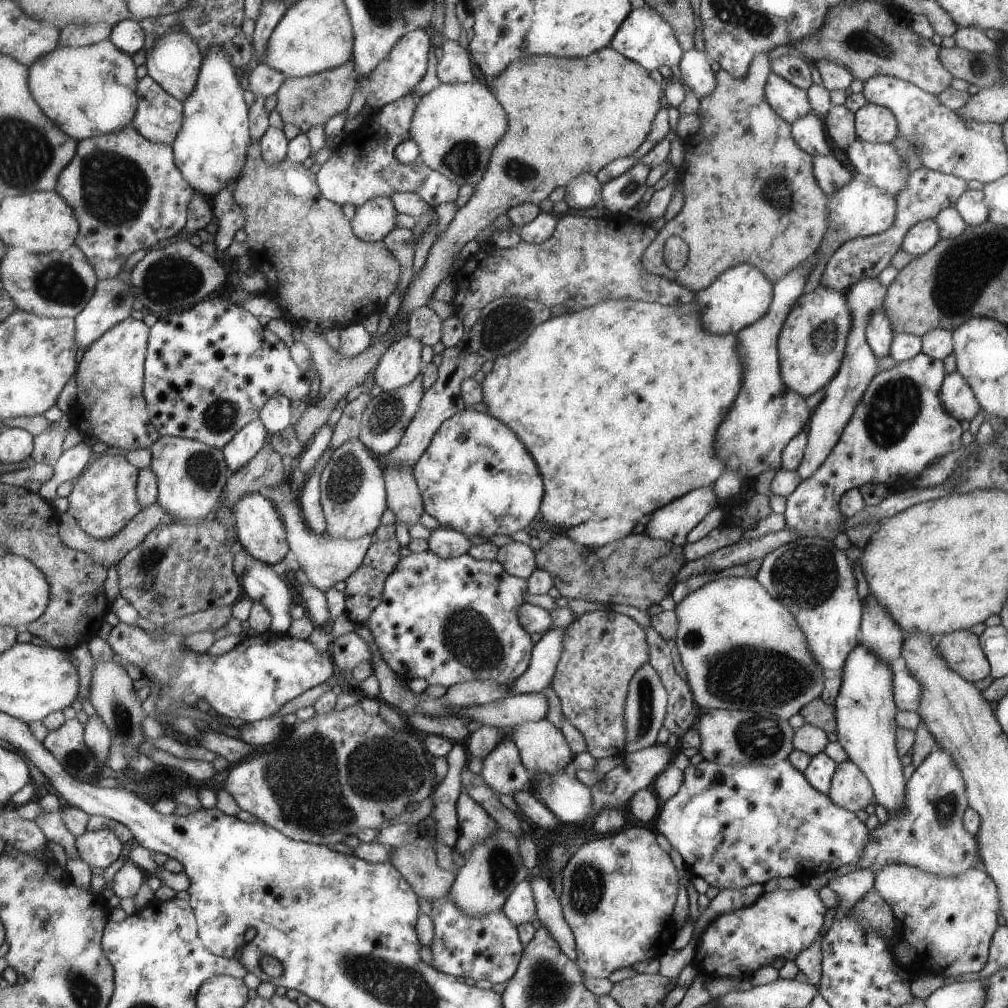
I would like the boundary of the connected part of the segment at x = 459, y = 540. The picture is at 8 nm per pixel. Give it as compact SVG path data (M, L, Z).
M438 527L428 538L429 550L442 558L456 558L466 554L472 544L465 534L448 527Z

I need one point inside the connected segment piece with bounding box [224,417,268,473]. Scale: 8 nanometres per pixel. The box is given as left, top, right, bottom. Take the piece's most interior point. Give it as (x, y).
(247, 443)

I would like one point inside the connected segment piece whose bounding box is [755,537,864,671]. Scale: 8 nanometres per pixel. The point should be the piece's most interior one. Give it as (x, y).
(812, 577)

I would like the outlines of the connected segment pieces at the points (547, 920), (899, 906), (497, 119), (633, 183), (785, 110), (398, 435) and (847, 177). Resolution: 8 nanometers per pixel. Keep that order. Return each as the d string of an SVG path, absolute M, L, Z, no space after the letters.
M537 875L529 878L536 902L539 920L558 941L558 946L569 955L576 958L576 943L572 930L563 915L559 897L554 892L553 885L547 876Z
M893 864L878 871L874 888L891 904L897 917L897 931L902 932L904 942L916 949L915 958L908 964L902 964L896 954L893 954L897 973L902 975L902 980L910 982L910 986L915 979L923 976L938 975L950 978L967 974L969 977L977 977L985 968L989 960L989 946L993 942L994 933L1000 928L998 916L1001 913L1000 891L988 872L974 867L972 870L966 870L966 874L954 878L940 878L908 864Z
M477 80L454 84L440 83L440 86L422 96L421 104L414 113L411 139L419 146L419 160L440 174L446 175L452 182L457 182L458 186L466 184L476 186L485 176L493 150L505 137L508 120L502 108L504 107L498 102L497 96L490 90L488 84L483 85Z
M638 162L621 177L603 185L600 205L616 214L627 214L634 208L648 190L646 178L650 174L650 166Z
M774 72L769 74L765 95L770 106L791 124L798 118L804 118L806 114L812 113L807 90L794 86L793 83L782 78L782 75Z
M418 378L418 382L412 381L408 386L402 386L401 389L382 391L378 396L372 397L362 412L357 439L368 450L371 450L377 459L388 455L393 448L398 446L408 424L416 416L424 392L423 382Z
M833 154L828 156L813 156L812 168L814 168L814 174L820 188L828 196L836 194L838 190L842 190L844 184L848 184L850 180L855 179L850 174L850 171Z

